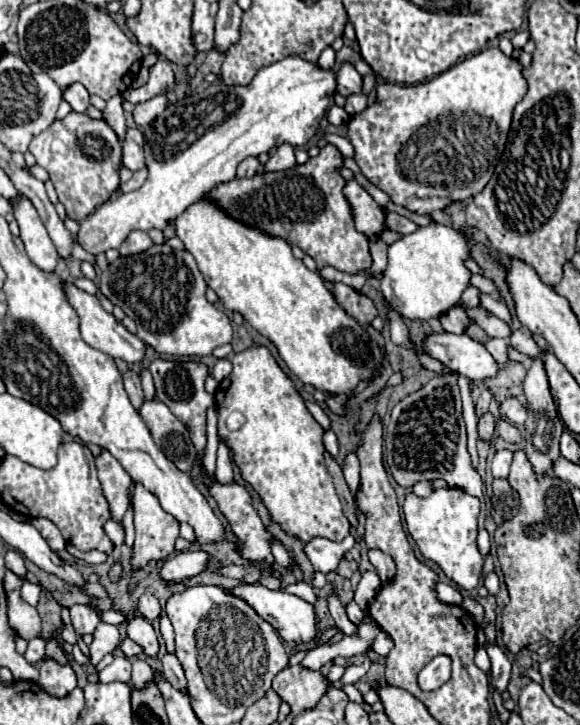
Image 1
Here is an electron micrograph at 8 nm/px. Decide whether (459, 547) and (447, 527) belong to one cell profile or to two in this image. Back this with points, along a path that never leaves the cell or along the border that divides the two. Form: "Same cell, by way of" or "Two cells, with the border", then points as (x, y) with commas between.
Same cell, by way of (453, 536)

